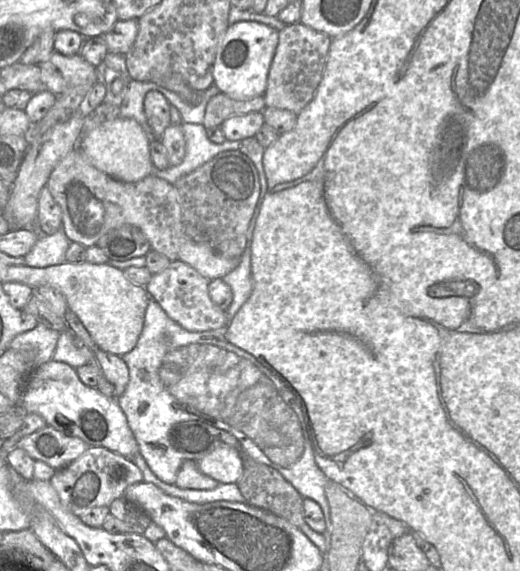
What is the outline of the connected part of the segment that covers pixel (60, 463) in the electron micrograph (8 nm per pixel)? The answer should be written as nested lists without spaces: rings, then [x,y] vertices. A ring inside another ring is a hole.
[[[44,428],[24,436],[17,445],[34,460],[42,461],[55,470],[62,469],[80,458],[90,446],[56,428]]]

